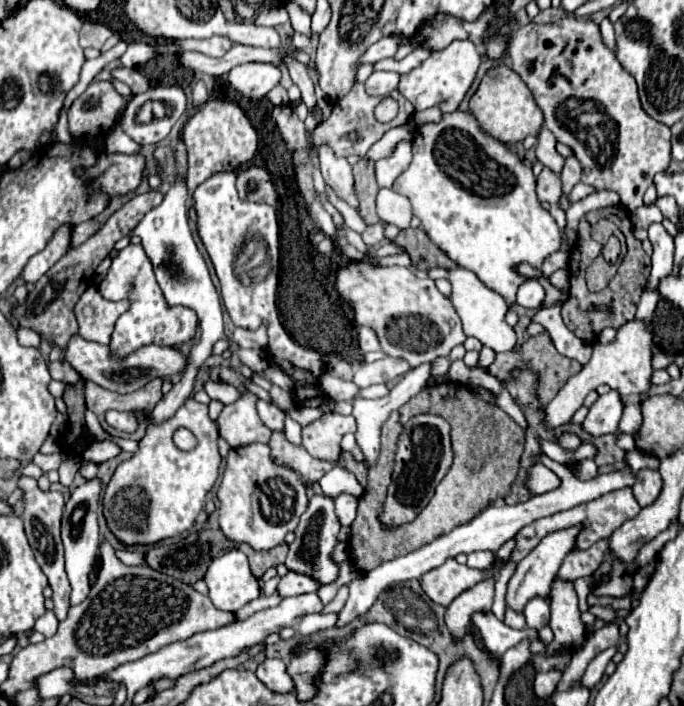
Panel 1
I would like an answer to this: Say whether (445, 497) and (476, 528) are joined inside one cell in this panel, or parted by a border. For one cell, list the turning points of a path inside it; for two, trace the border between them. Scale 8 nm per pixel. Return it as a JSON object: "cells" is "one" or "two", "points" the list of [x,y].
{"cells":"two","points":[[419,548],[434,541],[438,536],[447,534],[459,525],[465,524],[467,521],[472,520],[472,518],[479,516],[481,511]]}

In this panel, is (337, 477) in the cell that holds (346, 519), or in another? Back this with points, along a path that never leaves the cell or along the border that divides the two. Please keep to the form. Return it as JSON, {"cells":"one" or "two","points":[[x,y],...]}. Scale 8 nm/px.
{"cells":"two","points":[[335,499],[338,497],[338,494],[341,494],[342,492],[352,494],[352,496],[355,496],[358,499]]}

